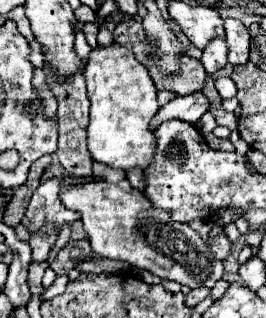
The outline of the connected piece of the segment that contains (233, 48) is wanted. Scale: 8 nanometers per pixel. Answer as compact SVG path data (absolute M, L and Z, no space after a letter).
M228 18L224 22L226 42L228 42L228 62L230 64L246 64L248 62L248 48L250 48L250 34L248 28L240 20Z

